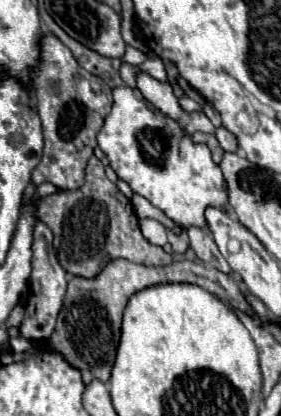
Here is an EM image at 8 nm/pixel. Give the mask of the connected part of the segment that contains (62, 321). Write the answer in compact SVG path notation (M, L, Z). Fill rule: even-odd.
M115 258L115 260L109 260L107 266L95 278L69 276L67 294L65 294L65 300L63 300L63 308L59 310L55 332L49 338L51 350L59 352L73 368L77 368L77 370L89 370L97 380L107 382L109 376L111 376L111 368L113 368L113 362L115 362L115 352L117 352L117 346L119 346L121 318L123 318L123 310L125 310L127 300L135 292L139 292L139 290L143 290L147 286L167 284L167 282L189 282L189 284L197 284L197 286L209 290L211 294L219 296L231 308L243 308L245 312L251 312L251 316L255 316L253 310L249 308L247 300L241 296L241 282L239 282L239 276L235 276L235 274L223 274L223 272L211 268L211 266L203 266L203 264L197 264L197 262L191 262L191 260L179 260L179 262L171 262L167 266L153 266L153 268L149 268L149 266L135 264L135 262L129 262L129 260L123 260L123 258Z

